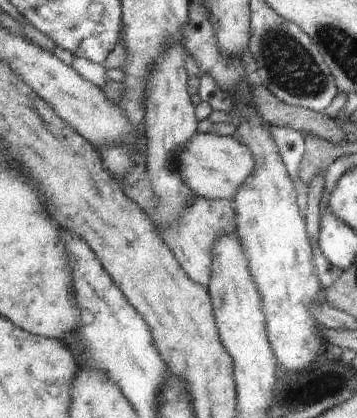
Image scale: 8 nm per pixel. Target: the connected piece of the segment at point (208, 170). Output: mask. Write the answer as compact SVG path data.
M196 133L194 139L186 145L186 149L178 151L176 165L180 167L180 175L188 183L188 187L196 193L198 199L234 199L238 187L246 181L246 177L254 171L256 161L250 149L232 139L232 137L218 137L218 135L200 135Z

